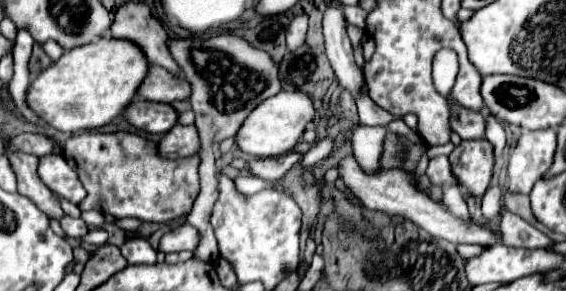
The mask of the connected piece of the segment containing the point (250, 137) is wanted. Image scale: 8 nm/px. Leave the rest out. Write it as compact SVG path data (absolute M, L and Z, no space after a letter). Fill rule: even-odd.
M280 91L278 95L262 101L258 109L254 109L246 121L240 125L236 133L236 145L240 151L254 155L254 157L278 157L294 149L300 135L304 133L304 127L308 121L312 121L314 109L310 97L304 93L294 91Z

